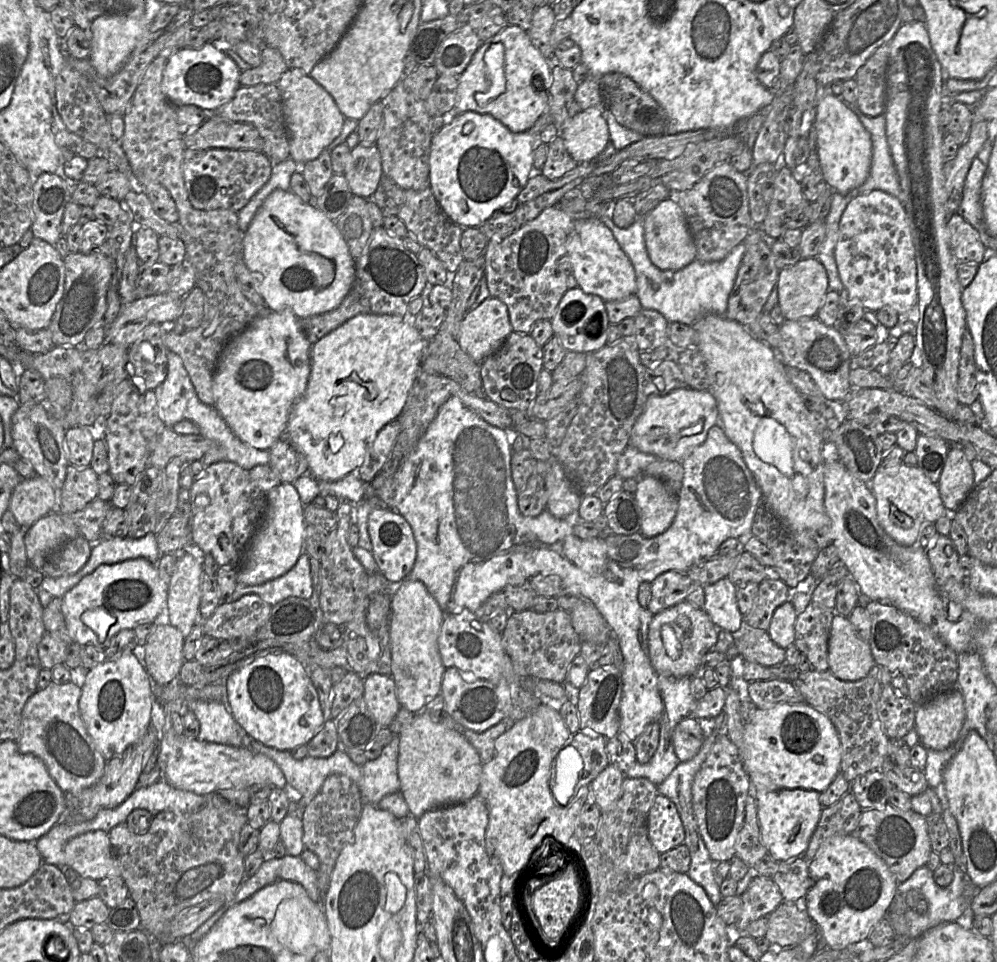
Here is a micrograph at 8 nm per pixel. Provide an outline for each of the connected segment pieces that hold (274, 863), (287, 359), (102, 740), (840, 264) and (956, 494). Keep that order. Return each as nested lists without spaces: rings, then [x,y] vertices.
[[[291,855],[280,859],[266,857],[258,872],[243,881],[232,904],[241,903],[262,888],[278,881],[292,881],[300,884],[312,901],[321,904],[317,871],[306,865],[300,856]]]
[[[272,311],[267,317],[257,317],[225,346],[213,378],[214,407],[241,441],[269,451],[286,432],[292,408],[303,397],[308,385],[311,348],[300,319],[291,311]]]
[[[124,650],[118,659],[106,660],[86,671],[79,700],[80,715],[96,749],[106,761],[123,754],[146,734],[153,705],[151,679],[132,650]]]
[[[874,190],[859,195],[849,202],[840,219],[834,258],[840,280],[850,299],[861,304],[866,311],[876,313],[883,307],[891,307],[900,315],[908,312],[917,304],[915,248],[904,206],[894,196]]]
[[[951,445],[937,483],[948,513],[955,513],[974,488],[974,473],[961,447]]]

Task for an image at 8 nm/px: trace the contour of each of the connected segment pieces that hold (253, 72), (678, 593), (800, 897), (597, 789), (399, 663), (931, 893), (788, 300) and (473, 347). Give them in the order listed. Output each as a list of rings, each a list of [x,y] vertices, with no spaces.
[[[270,46],[261,48],[261,63],[256,68],[241,71],[240,86],[254,86],[260,83],[277,84],[288,69],[282,55]]]
[[[668,571],[652,582],[651,601],[648,610],[657,615],[680,602],[686,601],[693,586],[686,572]]]
[[[804,857],[779,862],[778,870],[772,880],[778,886],[785,902],[803,902],[807,891],[813,885],[813,880],[809,877],[808,865],[809,862]]]
[[[611,763],[592,781],[591,800],[600,808],[601,812],[606,811],[621,794],[621,787],[625,774]]]
[[[404,580],[391,597],[390,646],[391,678],[402,708],[419,713],[436,696],[446,667],[438,649],[438,636],[446,614],[420,581]]]
[[[957,865],[953,866],[953,880],[945,888],[939,887],[933,877],[933,871],[927,866],[916,869],[913,874],[904,882],[898,884],[898,894],[905,894],[909,890],[918,890],[928,902],[928,911],[924,915],[919,915],[915,910],[907,910],[905,917],[909,924],[909,938],[917,939],[928,929],[945,922],[955,922],[959,924],[971,923],[974,918],[970,907],[968,908],[968,897],[965,896],[964,871]]]
[[[817,258],[801,259],[779,271],[776,288],[786,320],[814,318],[829,291],[827,273]]]
[[[490,297],[468,311],[461,322],[458,342],[477,363],[495,353],[513,332],[508,307]]]

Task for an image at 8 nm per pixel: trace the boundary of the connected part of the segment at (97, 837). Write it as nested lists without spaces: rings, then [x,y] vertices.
[[[90,831],[70,839],[64,848],[65,865],[80,876],[100,881],[121,876],[109,832]]]

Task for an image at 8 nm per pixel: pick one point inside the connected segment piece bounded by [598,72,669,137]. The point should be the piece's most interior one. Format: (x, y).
(633, 108)

